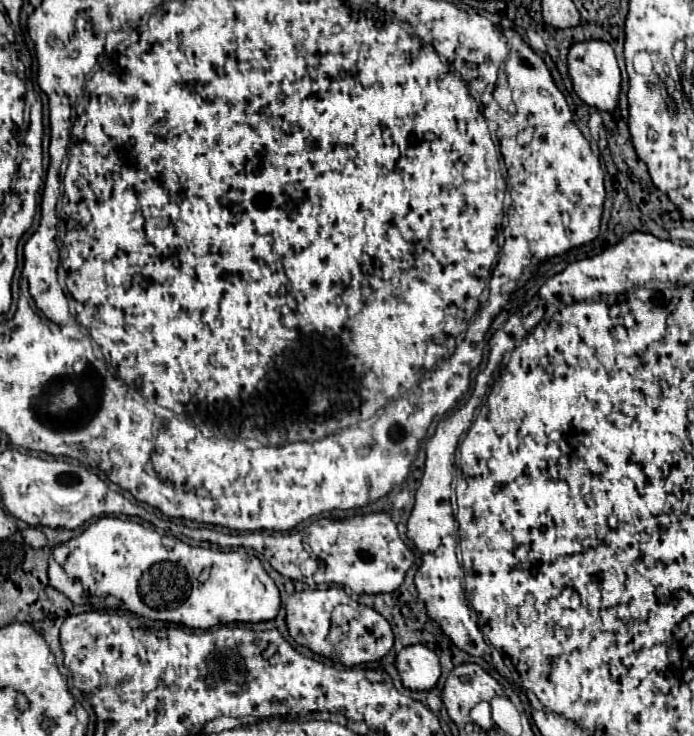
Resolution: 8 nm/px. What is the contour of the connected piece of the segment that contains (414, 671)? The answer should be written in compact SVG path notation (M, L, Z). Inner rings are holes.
M406 646L396 656L396 668L402 678L402 684L412 692L432 690L440 678L440 662L438 656L422 646Z

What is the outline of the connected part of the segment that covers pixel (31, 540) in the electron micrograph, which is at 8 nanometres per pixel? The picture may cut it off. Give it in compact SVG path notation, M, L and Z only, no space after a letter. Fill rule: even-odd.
M26 528L26 530L22 530L22 538L24 538L24 542L26 542L28 546L32 546L34 550L40 550L40 548L46 546L46 536L44 536L42 530L38 530L38 528Z

